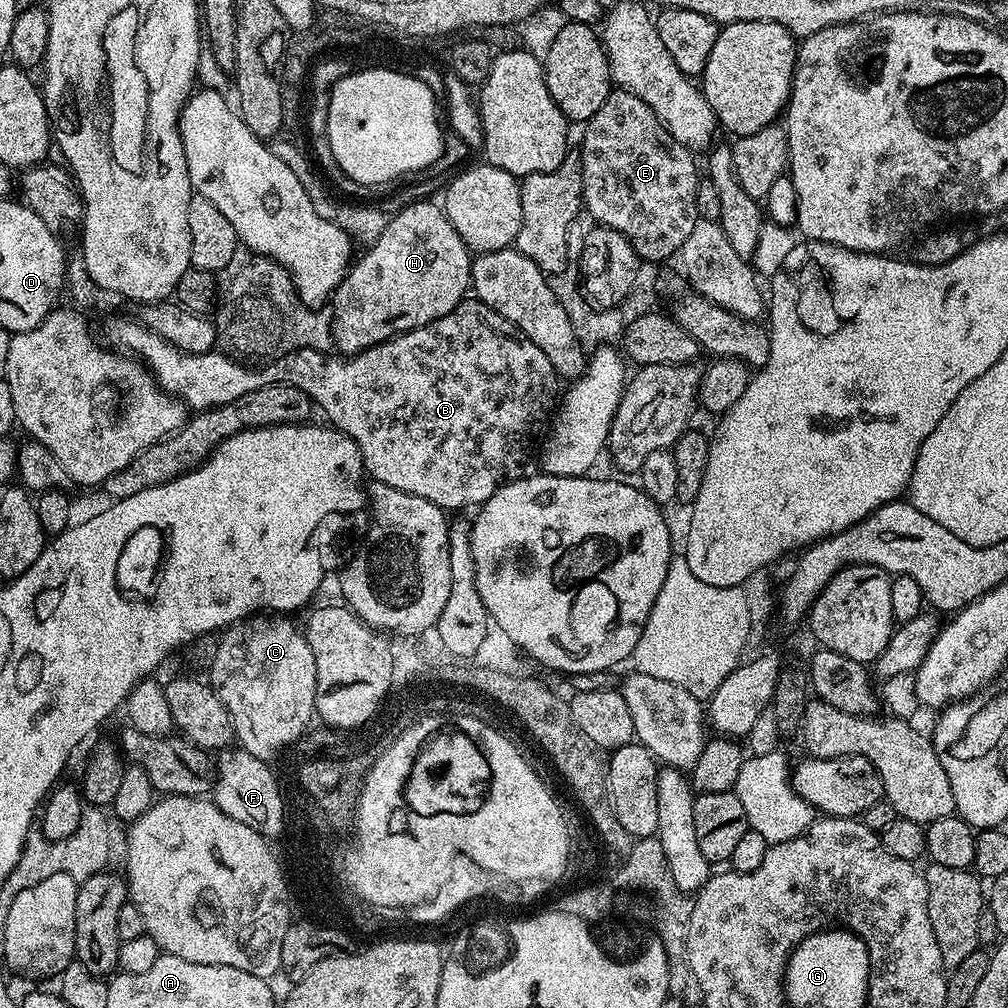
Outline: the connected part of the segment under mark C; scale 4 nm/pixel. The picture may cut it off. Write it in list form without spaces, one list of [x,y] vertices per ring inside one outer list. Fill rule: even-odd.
[[[287,619],[277,620],[280,620],[277,624],[260,628],[257,632],[250,633],[245,640],[239,640],[236,636],[224,636],[217,653],[210,657],[212,691],[218,694],[230,714],[238,744],[240,740],[239,747],[265,762],[271,761],[275,752],[280,752],[283,748],[291,749],[309,731],[316,710],[316,659],[307,644],[305,633],[299,627],[296,629],[294,625],[287,624],[284,621]]]

